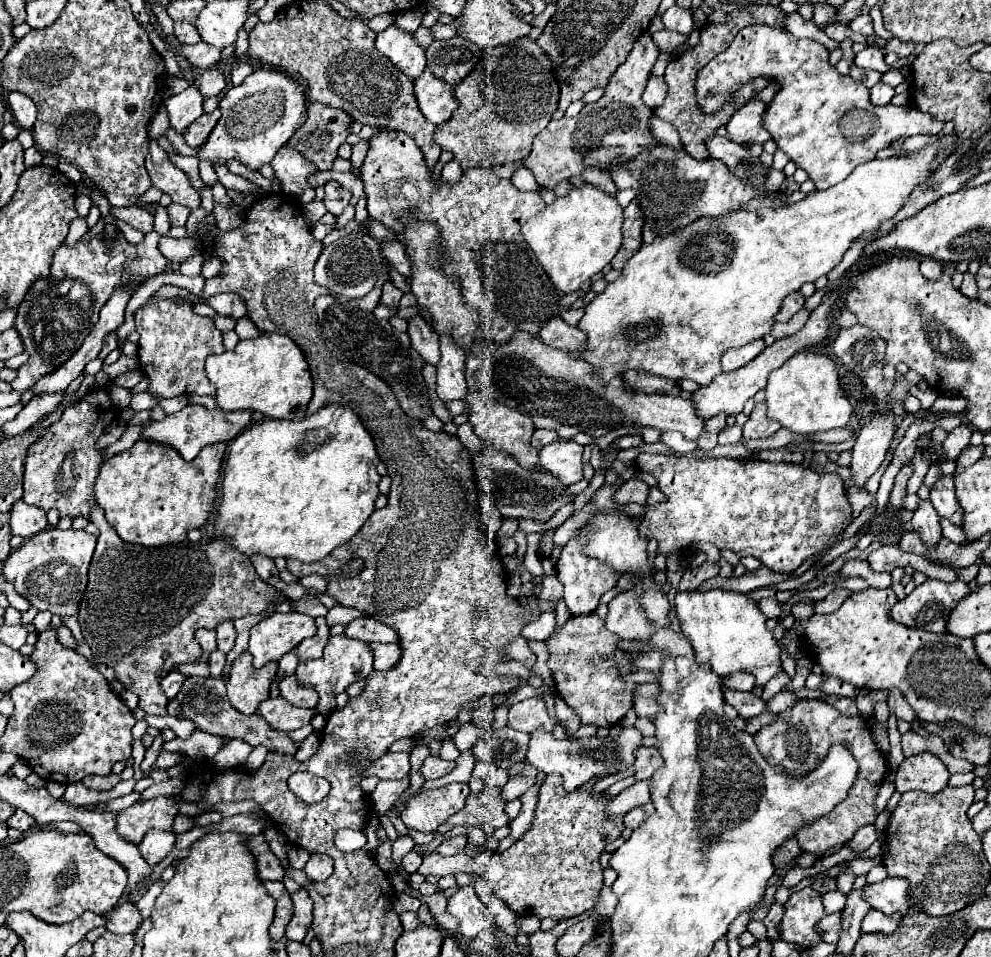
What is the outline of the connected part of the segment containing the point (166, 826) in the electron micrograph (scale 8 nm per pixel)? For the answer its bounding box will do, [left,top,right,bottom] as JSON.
[117,796,177,844]

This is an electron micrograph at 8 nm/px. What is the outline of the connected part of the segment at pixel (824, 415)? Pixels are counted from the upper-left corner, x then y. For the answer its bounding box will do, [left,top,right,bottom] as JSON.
[765,352,853,436]

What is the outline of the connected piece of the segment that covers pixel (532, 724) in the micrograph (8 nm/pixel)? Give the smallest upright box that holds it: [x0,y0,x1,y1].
[507,696,555,732]

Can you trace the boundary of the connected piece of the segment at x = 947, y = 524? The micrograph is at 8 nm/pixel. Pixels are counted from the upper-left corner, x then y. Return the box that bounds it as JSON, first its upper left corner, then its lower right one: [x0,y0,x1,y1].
[941,518,965,544]

